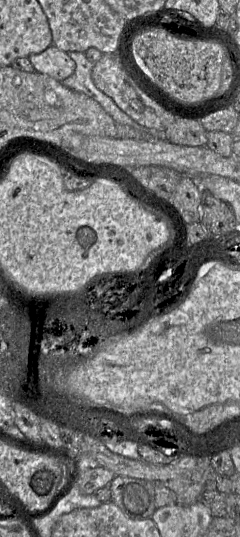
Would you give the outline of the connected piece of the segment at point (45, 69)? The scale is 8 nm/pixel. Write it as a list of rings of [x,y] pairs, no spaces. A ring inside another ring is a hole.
[[[55,45],[49,46],[41,53],[28,56],[36,72],[46,74],[57,81],[71,76],[75,71],[75,62],[68,53]]]

